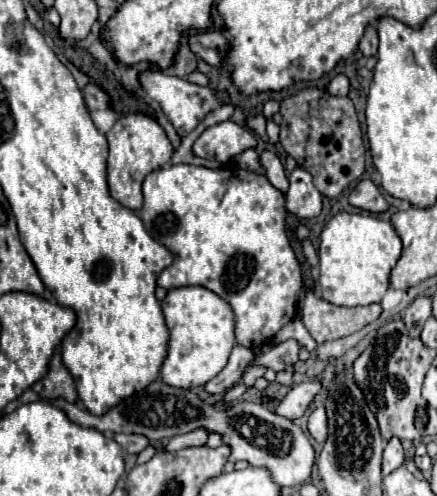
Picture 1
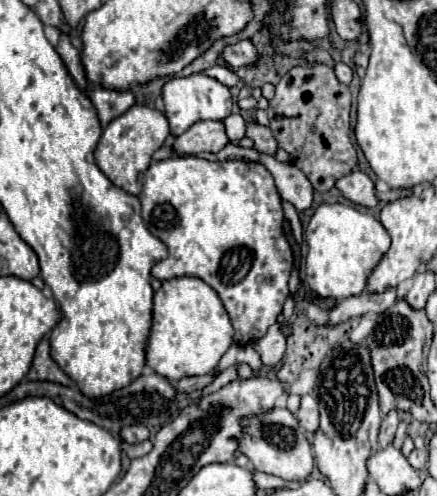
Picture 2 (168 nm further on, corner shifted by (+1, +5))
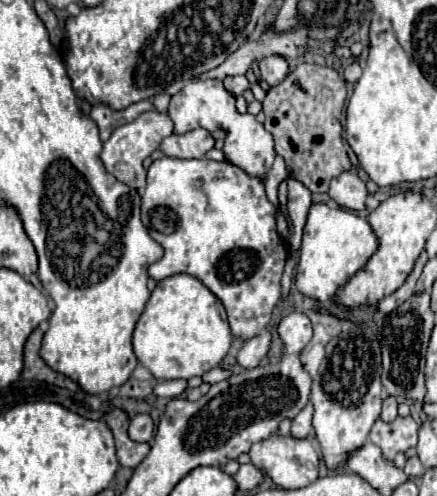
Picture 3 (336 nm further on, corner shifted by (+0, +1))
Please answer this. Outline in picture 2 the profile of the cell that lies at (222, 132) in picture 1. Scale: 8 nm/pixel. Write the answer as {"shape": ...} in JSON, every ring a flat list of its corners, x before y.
{"shape":[[215,120,195,122,185,134,177,136,173,150,177,154,201,154,201,152,219,152,229,144,225,124]]}

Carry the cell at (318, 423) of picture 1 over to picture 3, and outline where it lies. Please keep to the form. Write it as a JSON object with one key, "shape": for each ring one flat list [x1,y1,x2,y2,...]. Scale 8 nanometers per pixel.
{"shape":[[308,402,308,404,300,410,300,414,298,414,296,418,292,418,292,428,290,428,290,436,292,436,292,438,300,440,300,438,306,438,306,436,312,432,312,412,314,412,314,408,312,408,312,404]]}

